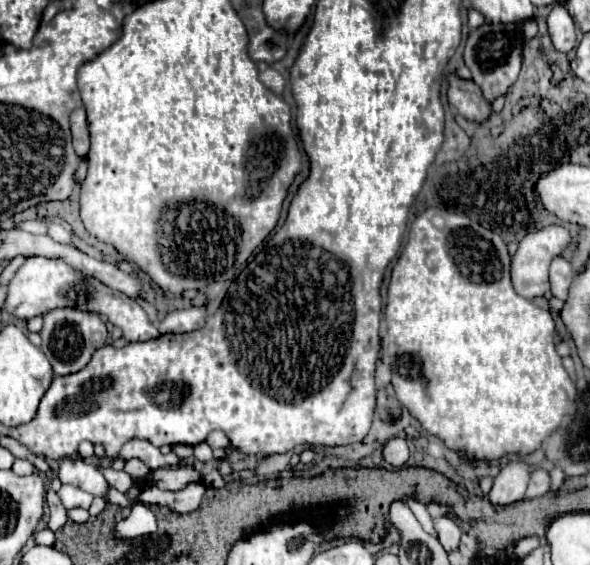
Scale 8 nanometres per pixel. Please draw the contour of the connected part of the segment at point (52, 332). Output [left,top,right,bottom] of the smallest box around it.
[40,309,108,375]

